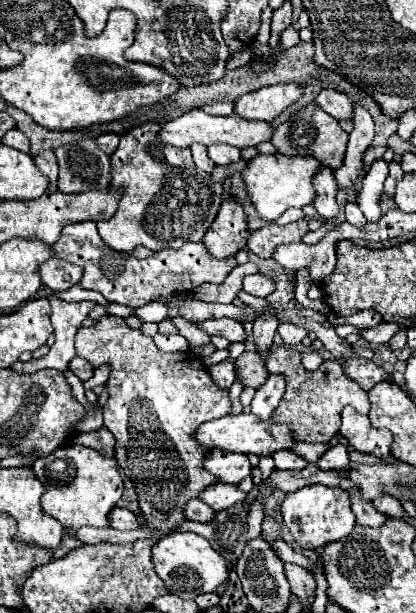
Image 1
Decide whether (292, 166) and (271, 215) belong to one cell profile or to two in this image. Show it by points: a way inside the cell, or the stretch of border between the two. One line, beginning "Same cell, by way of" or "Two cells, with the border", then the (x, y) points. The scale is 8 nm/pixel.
Same cell, by way of (271, 210)

